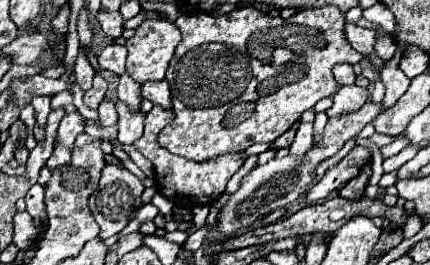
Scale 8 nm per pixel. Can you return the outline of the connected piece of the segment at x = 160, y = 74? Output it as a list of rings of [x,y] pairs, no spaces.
[[[146,19],[136,29],[136,35],[126,43],[126,73],[138,83],[162,81],[180,41],[181,33],[173,22],[166,19]]]

